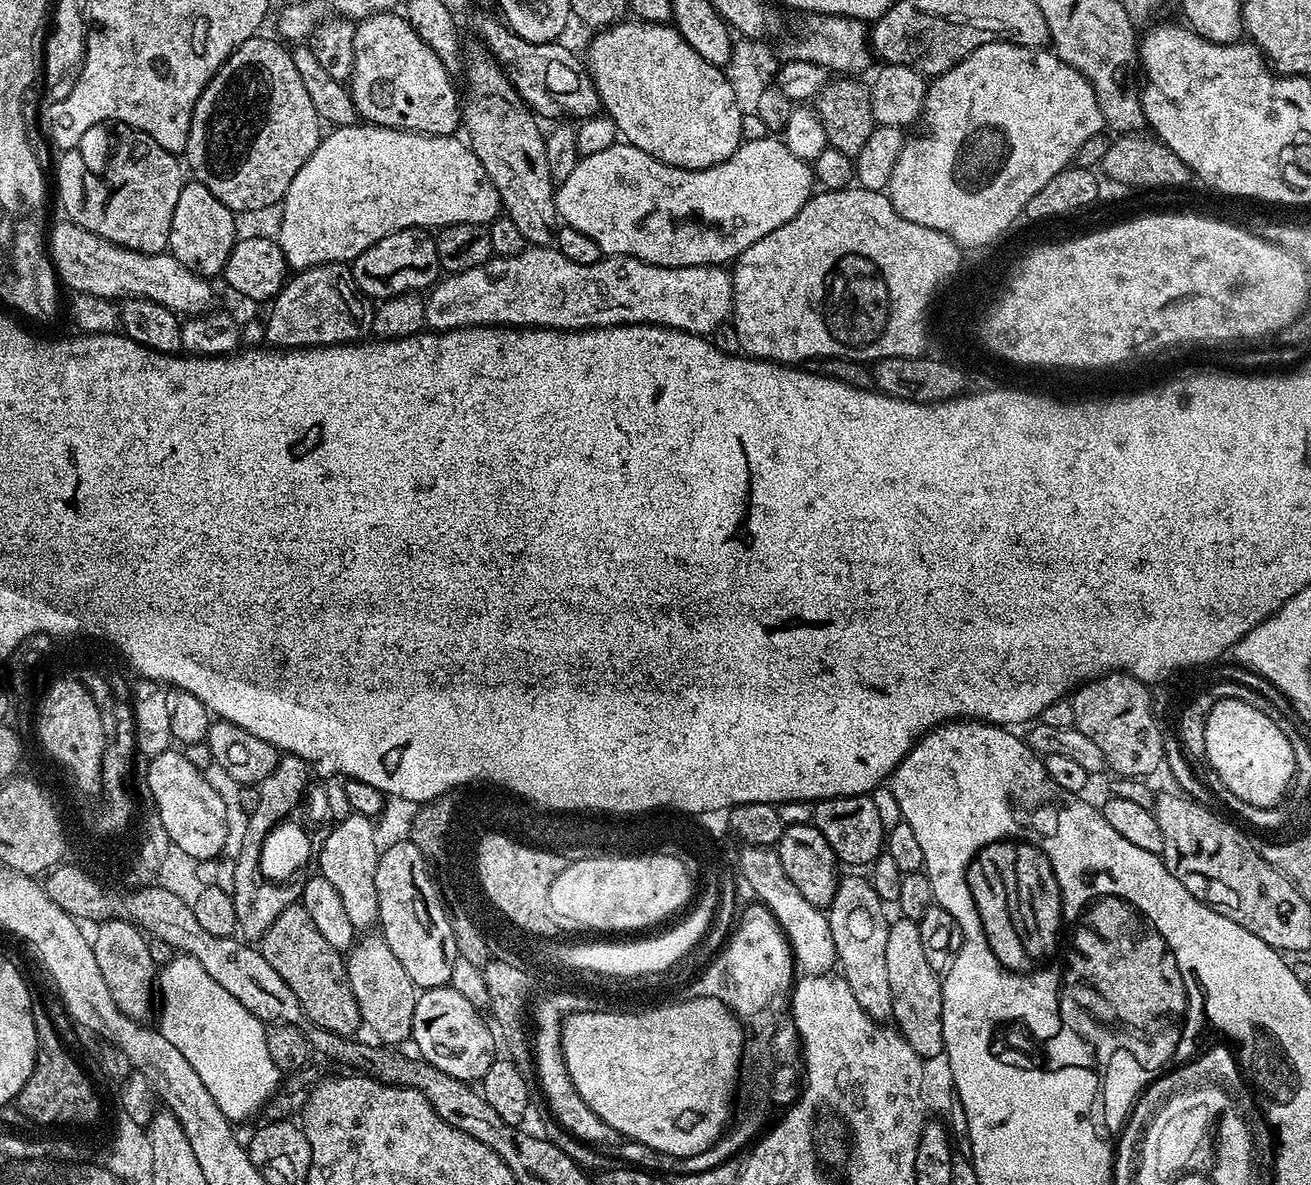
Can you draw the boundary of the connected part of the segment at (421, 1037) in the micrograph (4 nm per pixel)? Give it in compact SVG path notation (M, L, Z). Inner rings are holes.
M450 986L425 988L417 995L410 1040L416 1043L415 1051L429 1064L465 1082L483 1080L498 1056L497 1037L481 1009L470 1006L470 1002Z

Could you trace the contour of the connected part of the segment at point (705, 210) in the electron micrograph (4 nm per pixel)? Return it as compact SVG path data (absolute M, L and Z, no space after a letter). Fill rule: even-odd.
M774 136L744 140L726 162L698 170L664 164L627 142L611 144L606 150L598 150L598 154L580 156L570 178L555 189L557 217L567 227L582 230L586 238L594 238L605 257L632 256L667 268L727 265L754 246L758 238L766 238L766 234L790 222L814 194L811 163L796 158L783 139L775 140Z

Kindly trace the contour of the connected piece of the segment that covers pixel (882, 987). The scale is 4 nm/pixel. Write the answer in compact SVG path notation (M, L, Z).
M841 875L836 882L834 898L829 902L826 915L830 934L834 938L834 950L839 967L846 983L850 986L850 994L858 998L858 1006L870 1014L870 1018L881 1022L892 1020L892 999L890 998L890 974L886 971L886 934L890 916L884 913L885 901L878 898L874 890L871 879L864 876L844 876Z

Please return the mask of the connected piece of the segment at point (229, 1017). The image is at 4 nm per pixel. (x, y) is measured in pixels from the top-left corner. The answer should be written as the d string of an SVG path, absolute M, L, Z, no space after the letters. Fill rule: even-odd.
M185 954L173 955L158 972L158 1012L160 1008L160 1024L158 1031L166 1042L170 1042L190 1062L194 1074L202 1078L202 1086L210 1090L210 1098L218 1102L218 1110L226 1114L233 1122L248 1120L256 1111L263 1109L276 1096L282 1084L282 1070L274 1066L274 1058L270 1058L268 1049L268 1033L264 1021L259 1020L238 998L234 998L227 990L222 990L210 974L202 968L193 956Z

